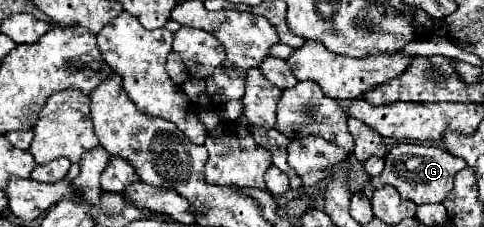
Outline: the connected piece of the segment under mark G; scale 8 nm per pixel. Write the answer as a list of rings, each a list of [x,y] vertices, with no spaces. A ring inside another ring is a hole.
[[[402,143],[402,145],[392,147],[388,155],[384,157],[384,163],[386,163],[384,171],[372,179],[372,185],[374,187],[392,185],[398,189],[402,199],[414,201],[416,205],[442,203],[444,197],[452,189],[456,173],[466,167],[466,161],[446,153],[440,147],[430,147],[430,145],[424,147],[424,145],[414,145],[414,143]]]

